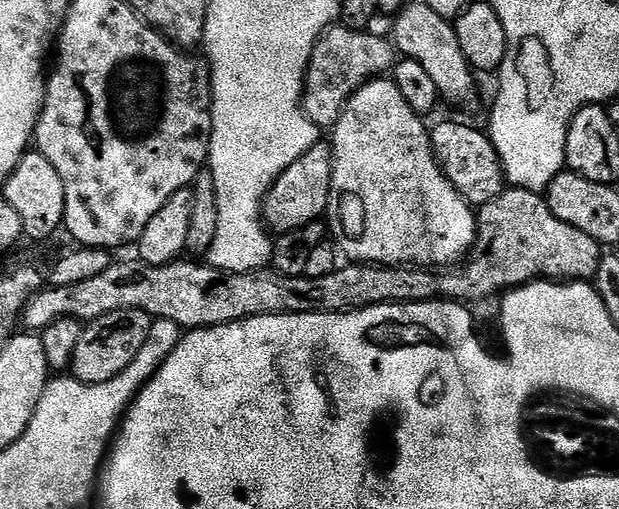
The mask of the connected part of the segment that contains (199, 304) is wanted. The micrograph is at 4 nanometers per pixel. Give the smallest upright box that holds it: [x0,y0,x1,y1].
[22,188,602,331]

